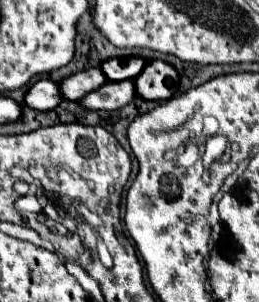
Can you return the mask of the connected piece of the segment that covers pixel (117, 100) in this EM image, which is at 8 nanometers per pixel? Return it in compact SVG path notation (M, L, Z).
M125 79L125 81L103 83L103 87L89 93L85 99L81 99L81 103L87 109L113 111L113 109L119 109L119 107L131 103L135 97L137 97L137 89L135 89L133 79Z

